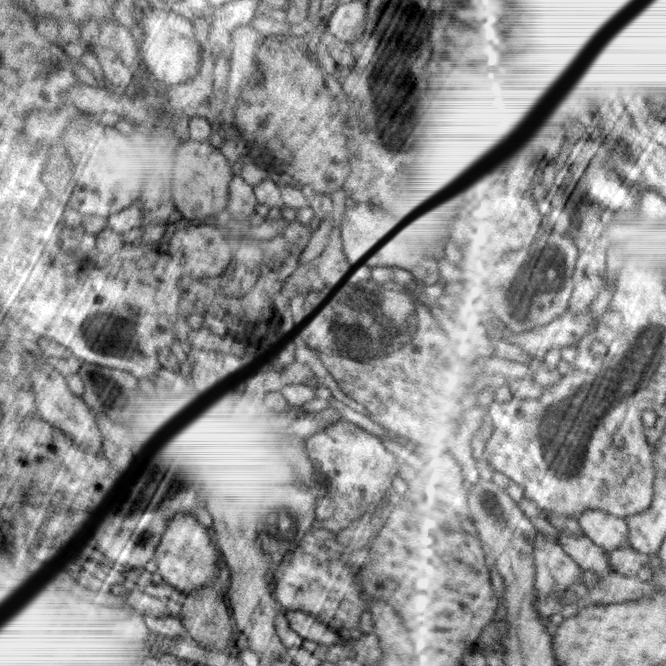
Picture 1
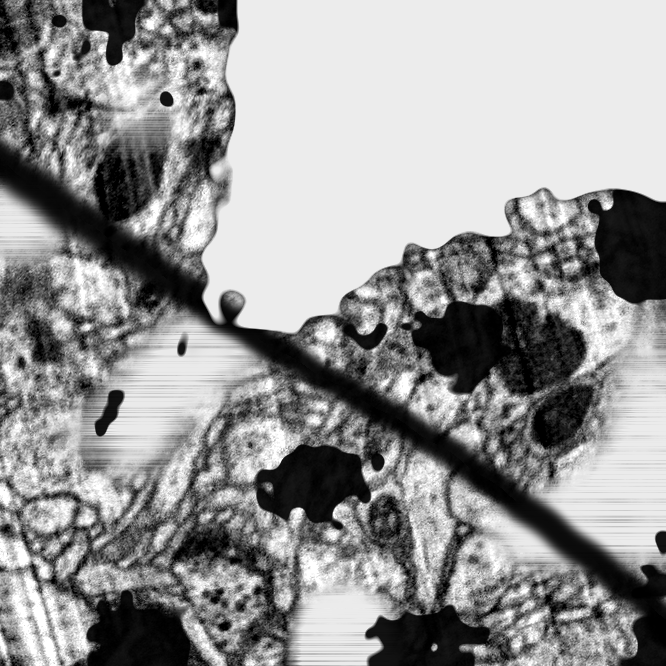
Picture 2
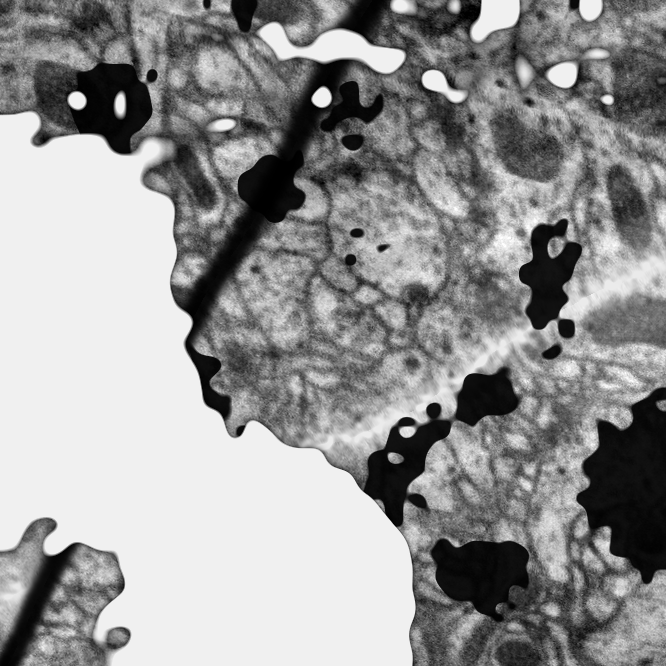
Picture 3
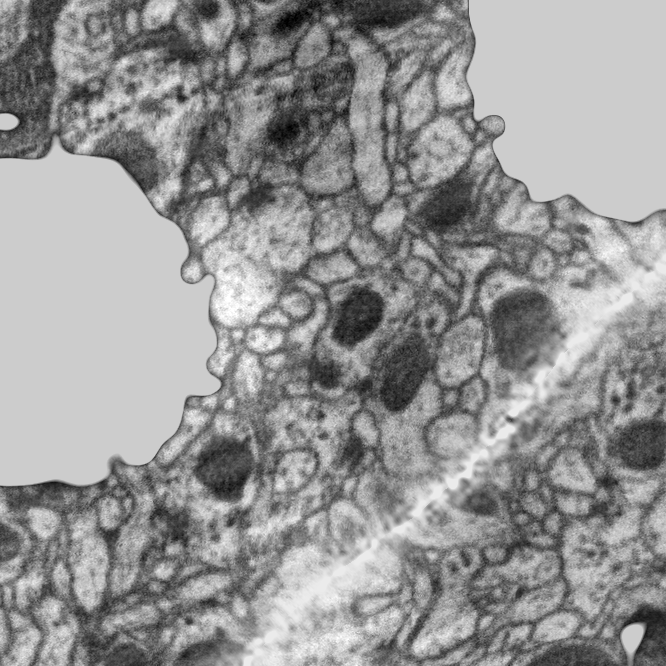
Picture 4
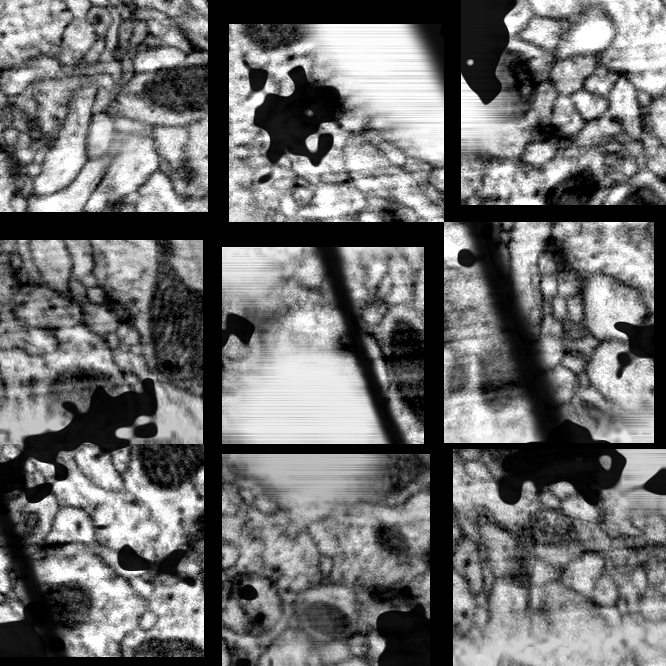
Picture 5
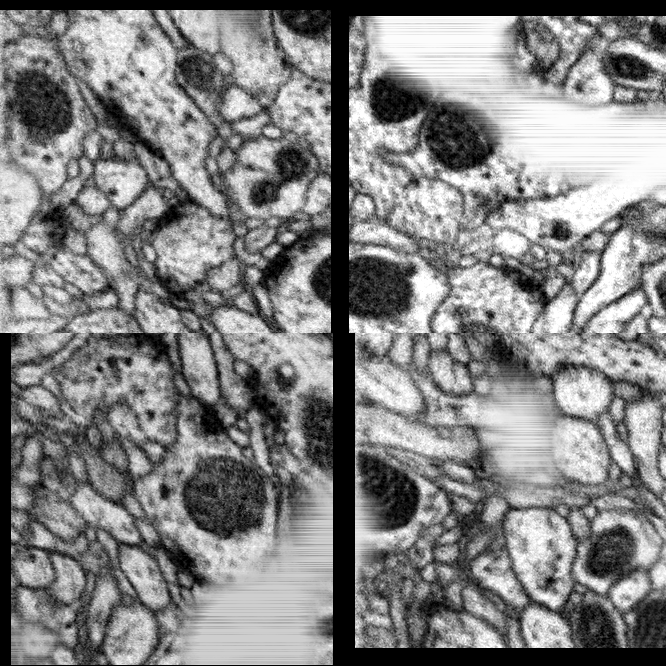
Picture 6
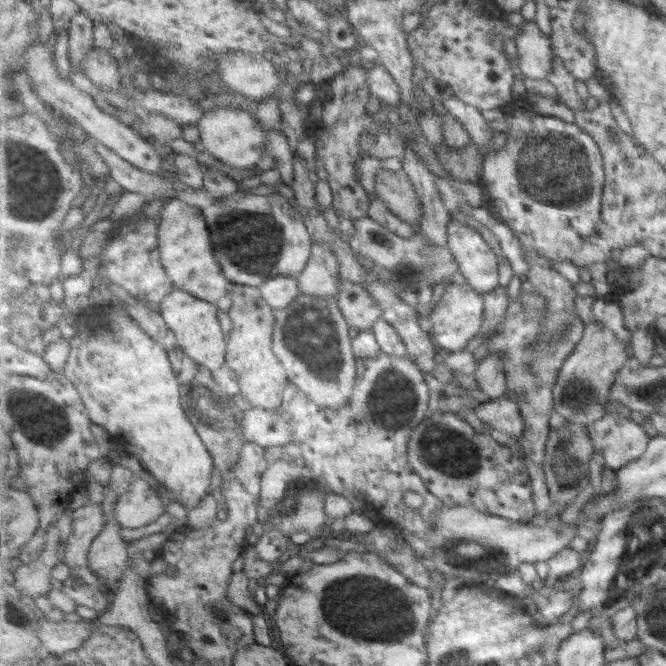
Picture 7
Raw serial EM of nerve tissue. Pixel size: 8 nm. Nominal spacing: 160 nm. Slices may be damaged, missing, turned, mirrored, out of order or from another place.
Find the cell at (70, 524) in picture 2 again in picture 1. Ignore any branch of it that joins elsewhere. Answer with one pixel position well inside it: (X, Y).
(609, 532)

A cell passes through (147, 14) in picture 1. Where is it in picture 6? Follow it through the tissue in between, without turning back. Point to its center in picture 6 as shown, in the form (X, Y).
(579, 392)

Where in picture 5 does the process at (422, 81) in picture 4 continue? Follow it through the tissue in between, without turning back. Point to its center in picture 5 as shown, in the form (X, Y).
(464, 562)

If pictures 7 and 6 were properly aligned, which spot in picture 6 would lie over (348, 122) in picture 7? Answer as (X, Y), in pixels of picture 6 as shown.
(25, 454)

